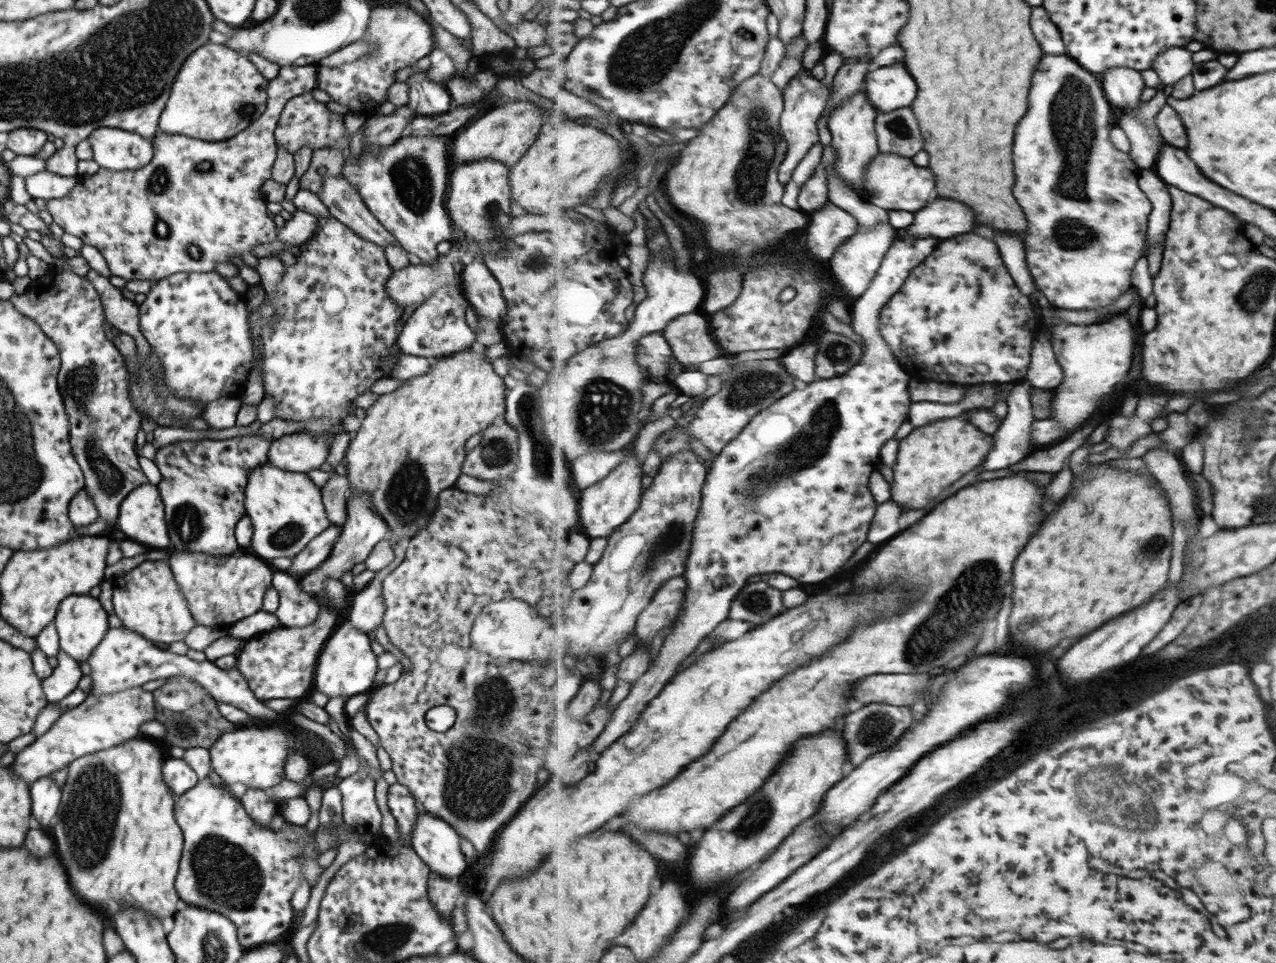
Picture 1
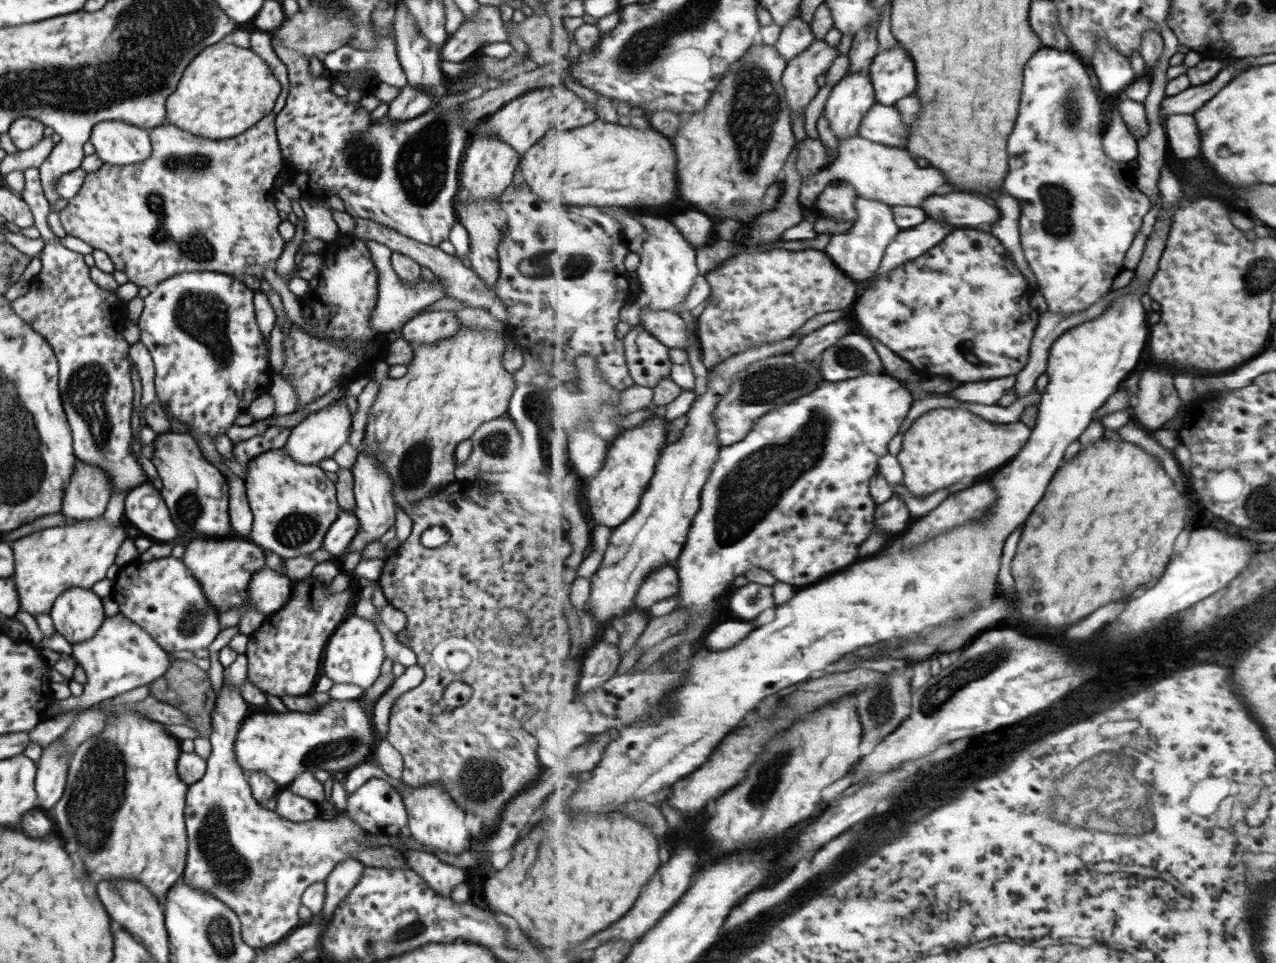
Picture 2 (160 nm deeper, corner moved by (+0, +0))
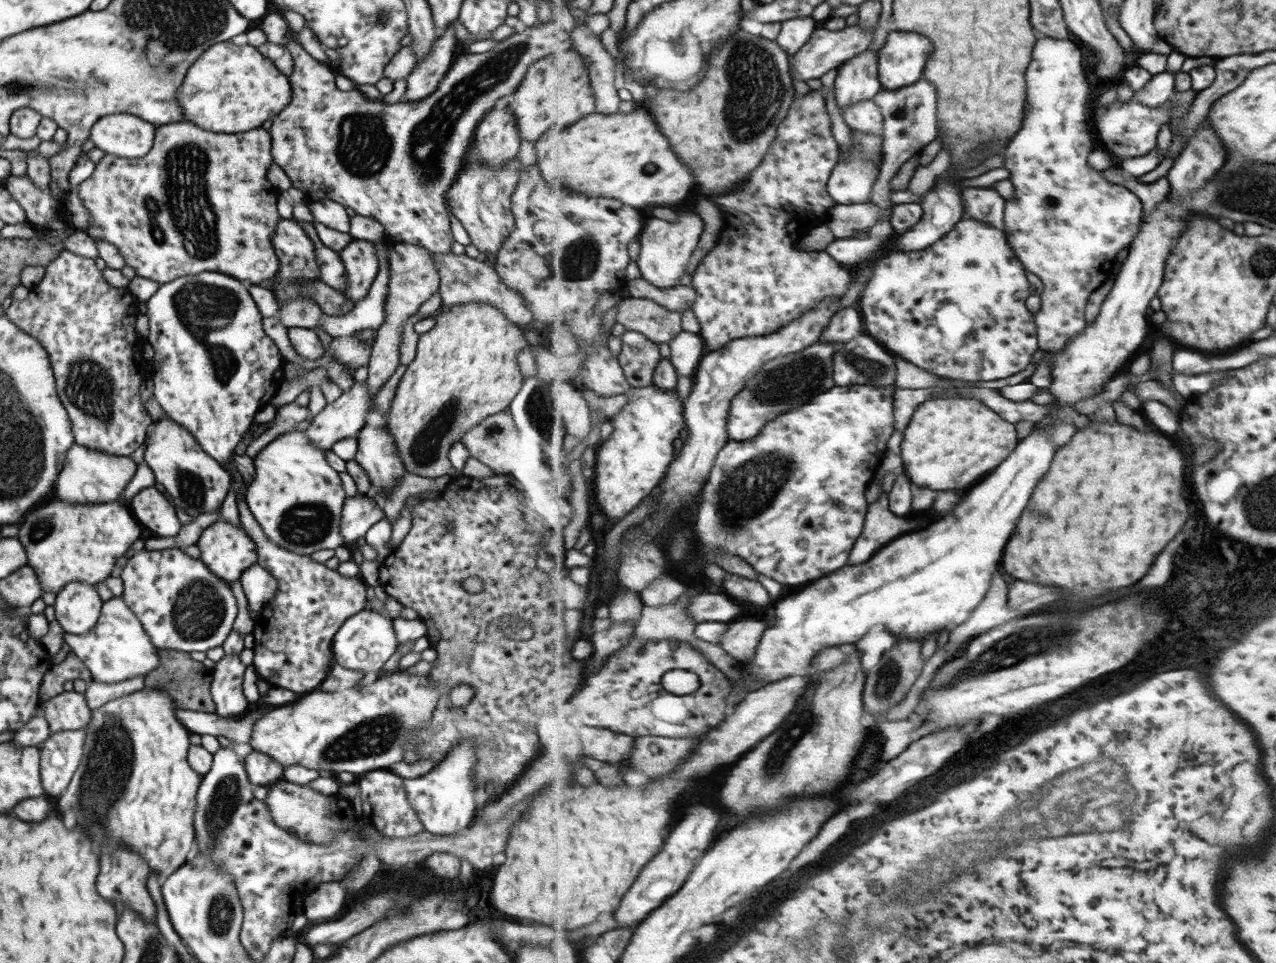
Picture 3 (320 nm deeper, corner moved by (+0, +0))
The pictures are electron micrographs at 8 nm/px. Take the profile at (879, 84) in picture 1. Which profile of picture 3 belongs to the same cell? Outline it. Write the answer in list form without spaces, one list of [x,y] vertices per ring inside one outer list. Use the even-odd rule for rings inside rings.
[[[891,31],[879,51],[880,81],[885,89],[899,90],[921,80],[933,42],[921,34]]]

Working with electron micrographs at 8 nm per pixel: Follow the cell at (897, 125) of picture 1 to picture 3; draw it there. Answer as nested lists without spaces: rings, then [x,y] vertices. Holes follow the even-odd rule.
[[[857,101],[855,105],[839,108],[842,117],[852,130],[883,135],[885,119],[881,107],[874,101]]]

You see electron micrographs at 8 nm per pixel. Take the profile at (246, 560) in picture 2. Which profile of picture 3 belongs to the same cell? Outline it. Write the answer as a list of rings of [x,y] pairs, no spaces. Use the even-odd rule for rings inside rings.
[[[218,518],[205,528],[195,545],[200,552],[198,559],[226,585],[237,580],[245,568],[256,562],[254,542],[241,527],[230,525],[225,519]]]

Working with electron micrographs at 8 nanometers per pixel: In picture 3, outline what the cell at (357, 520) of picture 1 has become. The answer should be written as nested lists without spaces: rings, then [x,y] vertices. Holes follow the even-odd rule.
[[[364,424],[356,434],[355,462],[365,470],[370,480],[367,496],[375,499],[378,494],[395,486],[405,474],[397,456],[393,437],[385,427]]]

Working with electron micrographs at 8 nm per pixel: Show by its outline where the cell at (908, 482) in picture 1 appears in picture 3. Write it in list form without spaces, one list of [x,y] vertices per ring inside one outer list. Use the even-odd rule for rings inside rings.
[[[933,398],[923,402],[913,420],[906,428],[901,442],[901,456],[903,458],[906,473],[913,480],[913,484],[921,488],[931,490],[953,490],[953,488],[965,488],[985,478],[985,474],[992,473],[1020,443],[1019,431],[1016,424],[1003,420],[997,412],[993,412],[989,406],[985,406],[981,400],[973,398]]]

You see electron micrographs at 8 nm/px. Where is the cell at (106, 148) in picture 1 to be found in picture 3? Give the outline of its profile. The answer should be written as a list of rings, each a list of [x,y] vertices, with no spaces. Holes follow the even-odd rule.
[[[111,114],[91,125],[88,137],[105,155],[141,158],[152,147],[156,127],[131,114]]]

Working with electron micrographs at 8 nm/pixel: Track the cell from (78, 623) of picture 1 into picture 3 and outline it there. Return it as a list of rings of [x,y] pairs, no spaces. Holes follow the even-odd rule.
[[[68,582],[57,591],[54,617],[63,633],[88,633],[97,622],[102,602],[94,585]]]

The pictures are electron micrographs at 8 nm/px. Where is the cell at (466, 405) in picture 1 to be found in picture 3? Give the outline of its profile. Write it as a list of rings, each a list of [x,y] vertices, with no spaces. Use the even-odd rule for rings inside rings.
[[[478,302],[442,307],[434,317],[434,326],[419,335],[415,358],[406,366],[393,393],[389,407],[389,421],[385,427],[393,437],[397,456],[405,473],[413,473],[423,478],[439,478],[460,475],[452,469],[447,459],[450,446],[472,426],[488,416],[506,411],[509,402],[520,390],[523,376],[515,359],[517,353],[528,347],[532,335],[522,327],[504,318],[504,314],[493,305]]]

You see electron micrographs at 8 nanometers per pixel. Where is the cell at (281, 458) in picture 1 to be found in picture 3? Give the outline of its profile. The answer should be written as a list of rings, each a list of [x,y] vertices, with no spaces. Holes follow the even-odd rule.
[[[353,382],[337,401],[326,403],[317,415],[311,417],[311,425],[305,430],[308,441],[319,450],[330,450],[338,440],[355,437],[365,424],[370,407],[367,384]]]

